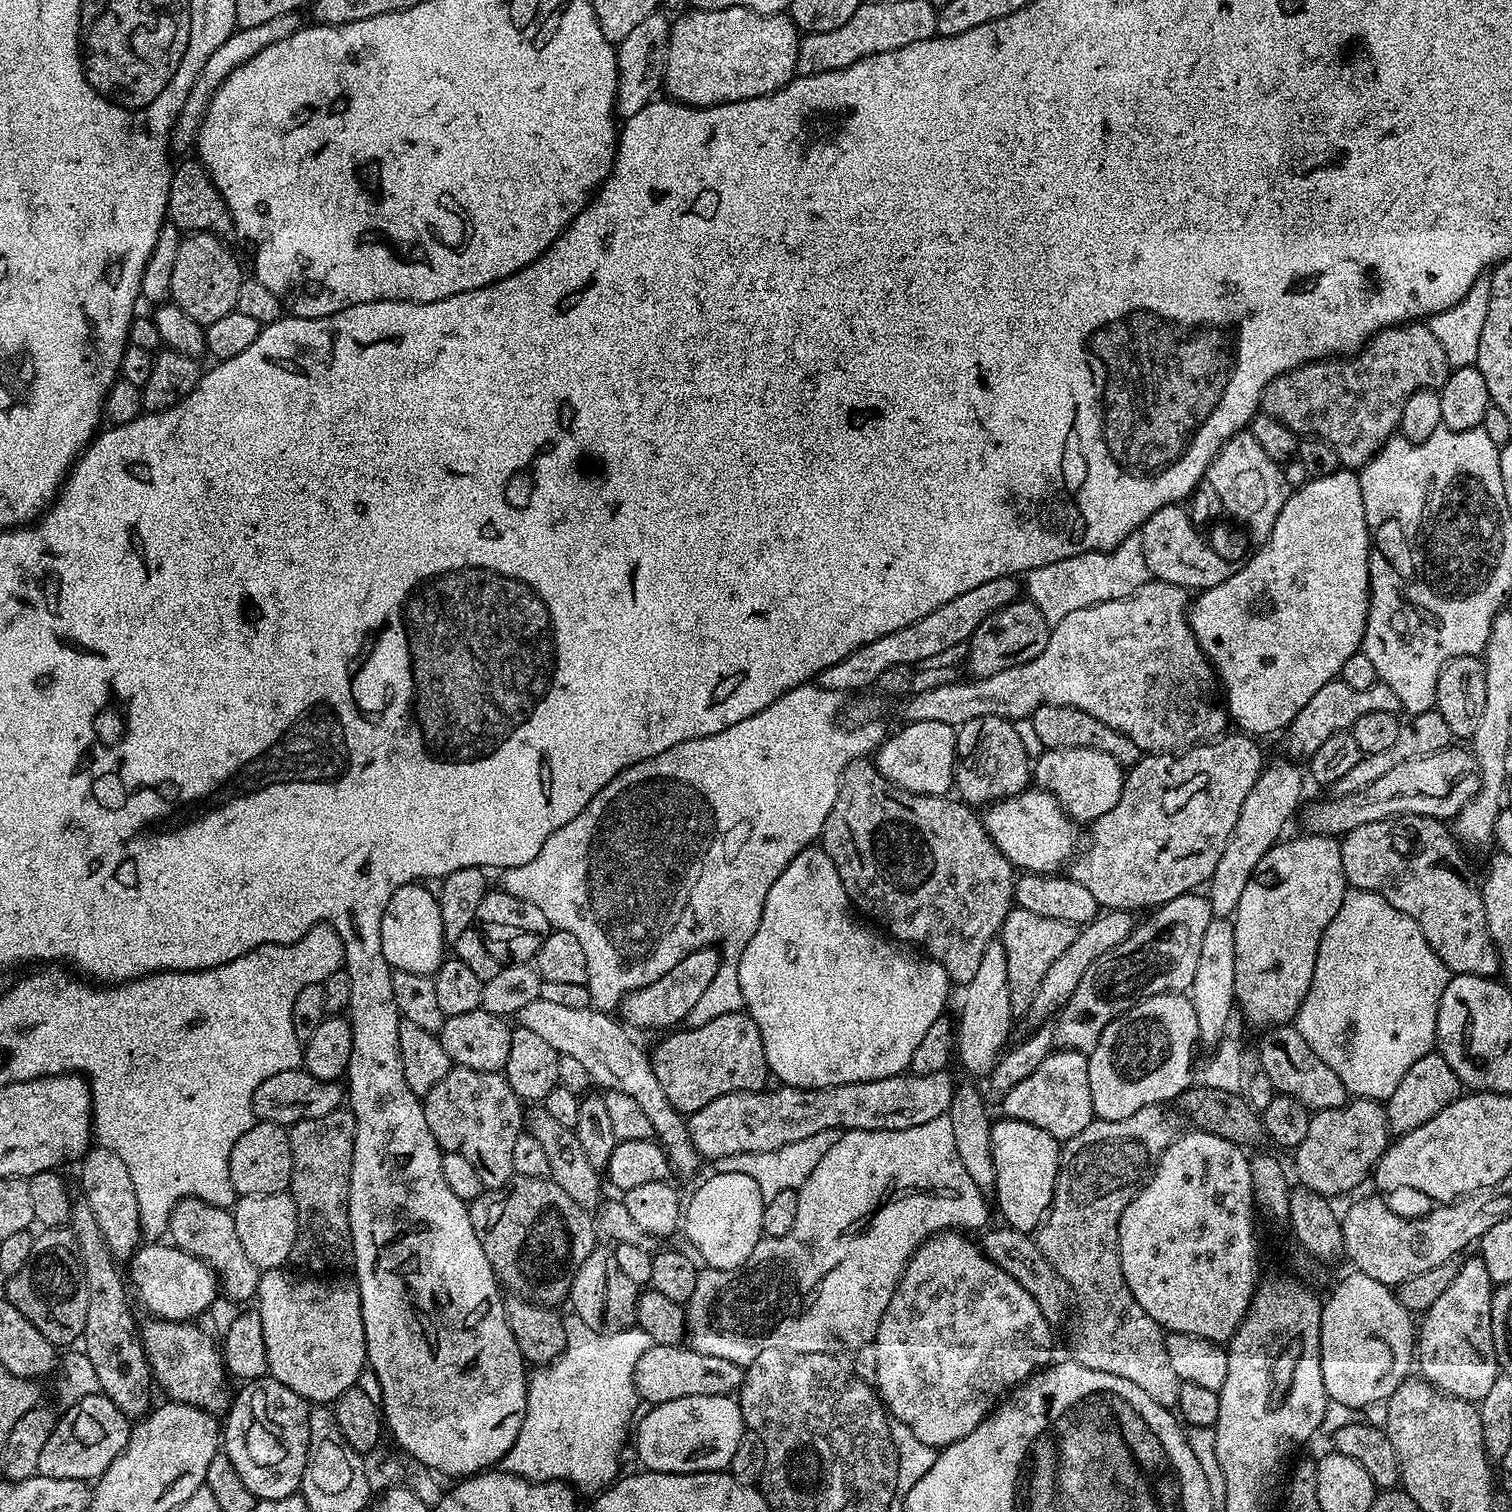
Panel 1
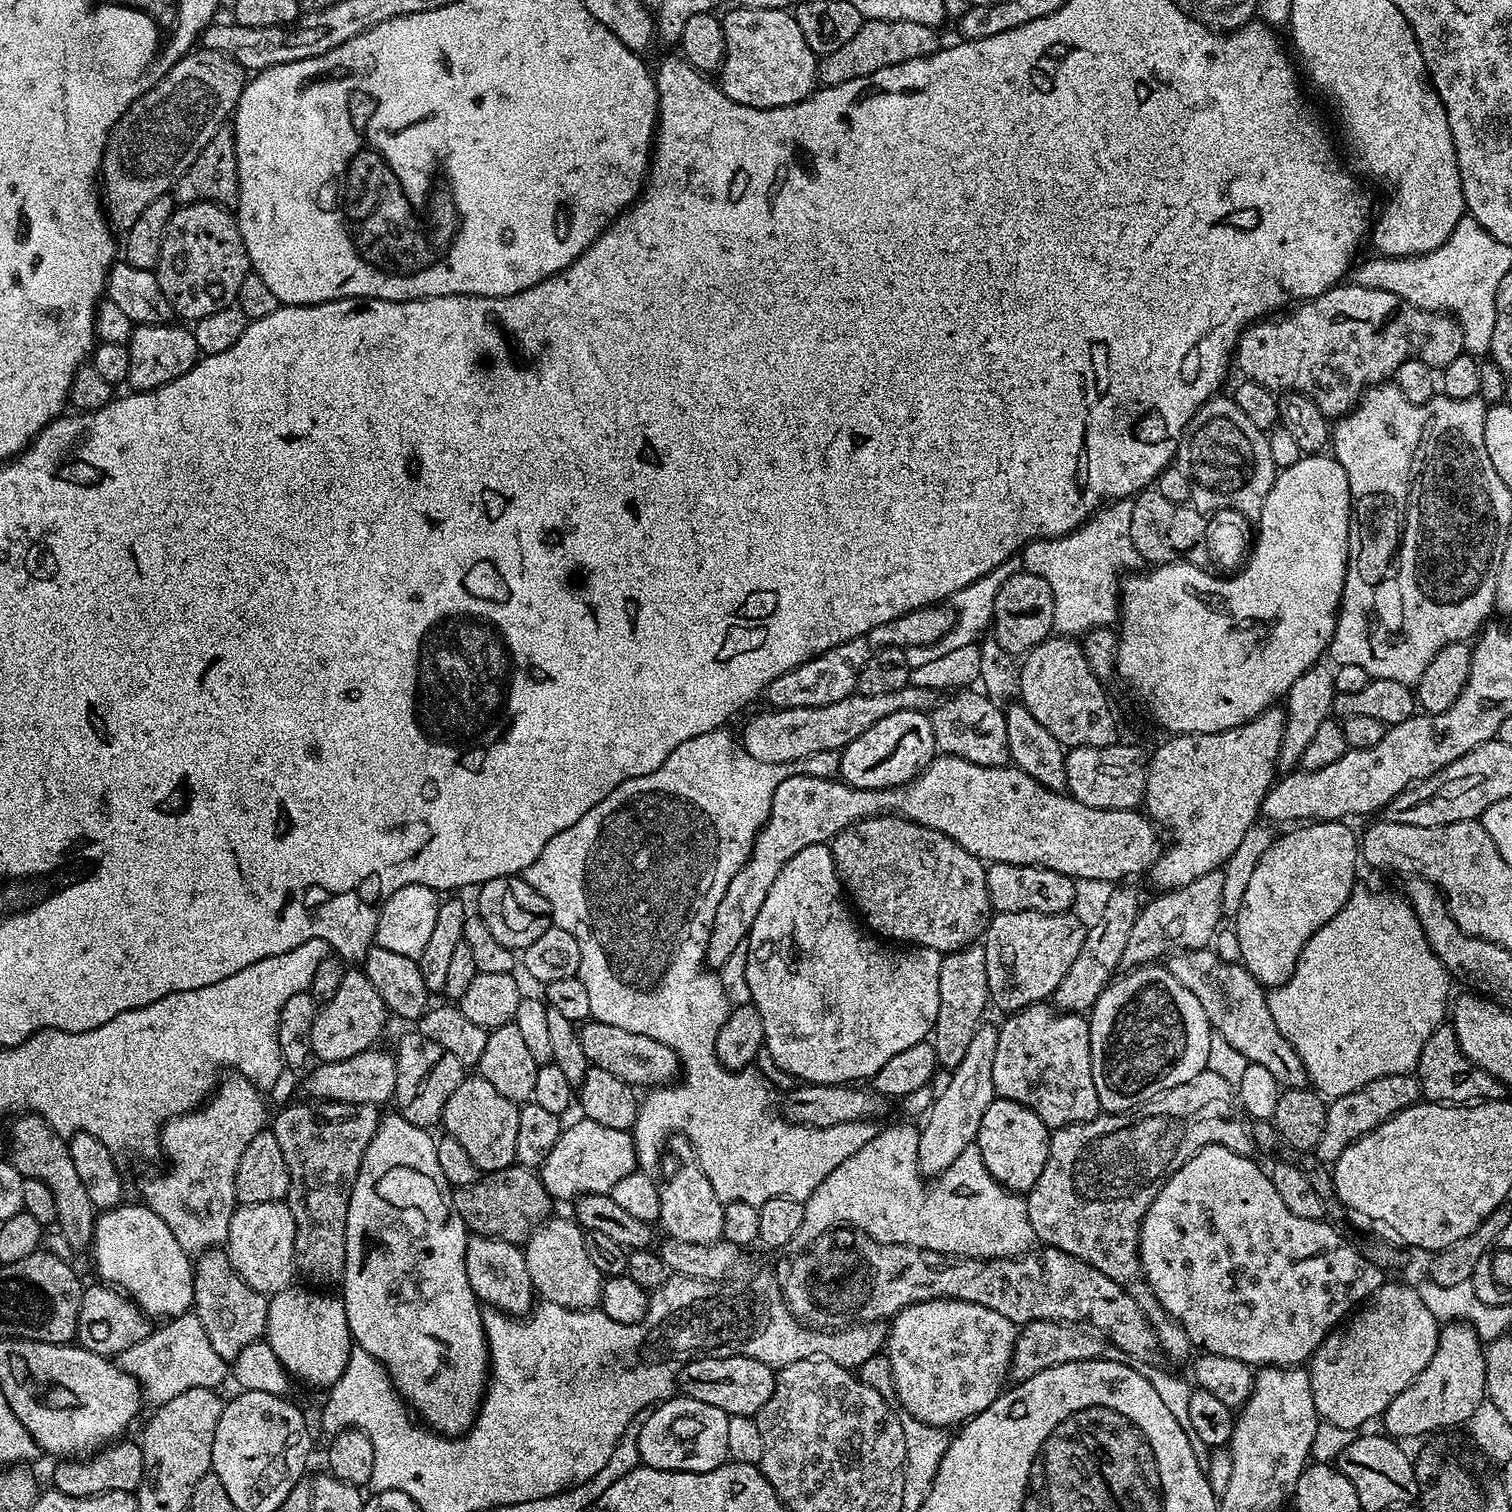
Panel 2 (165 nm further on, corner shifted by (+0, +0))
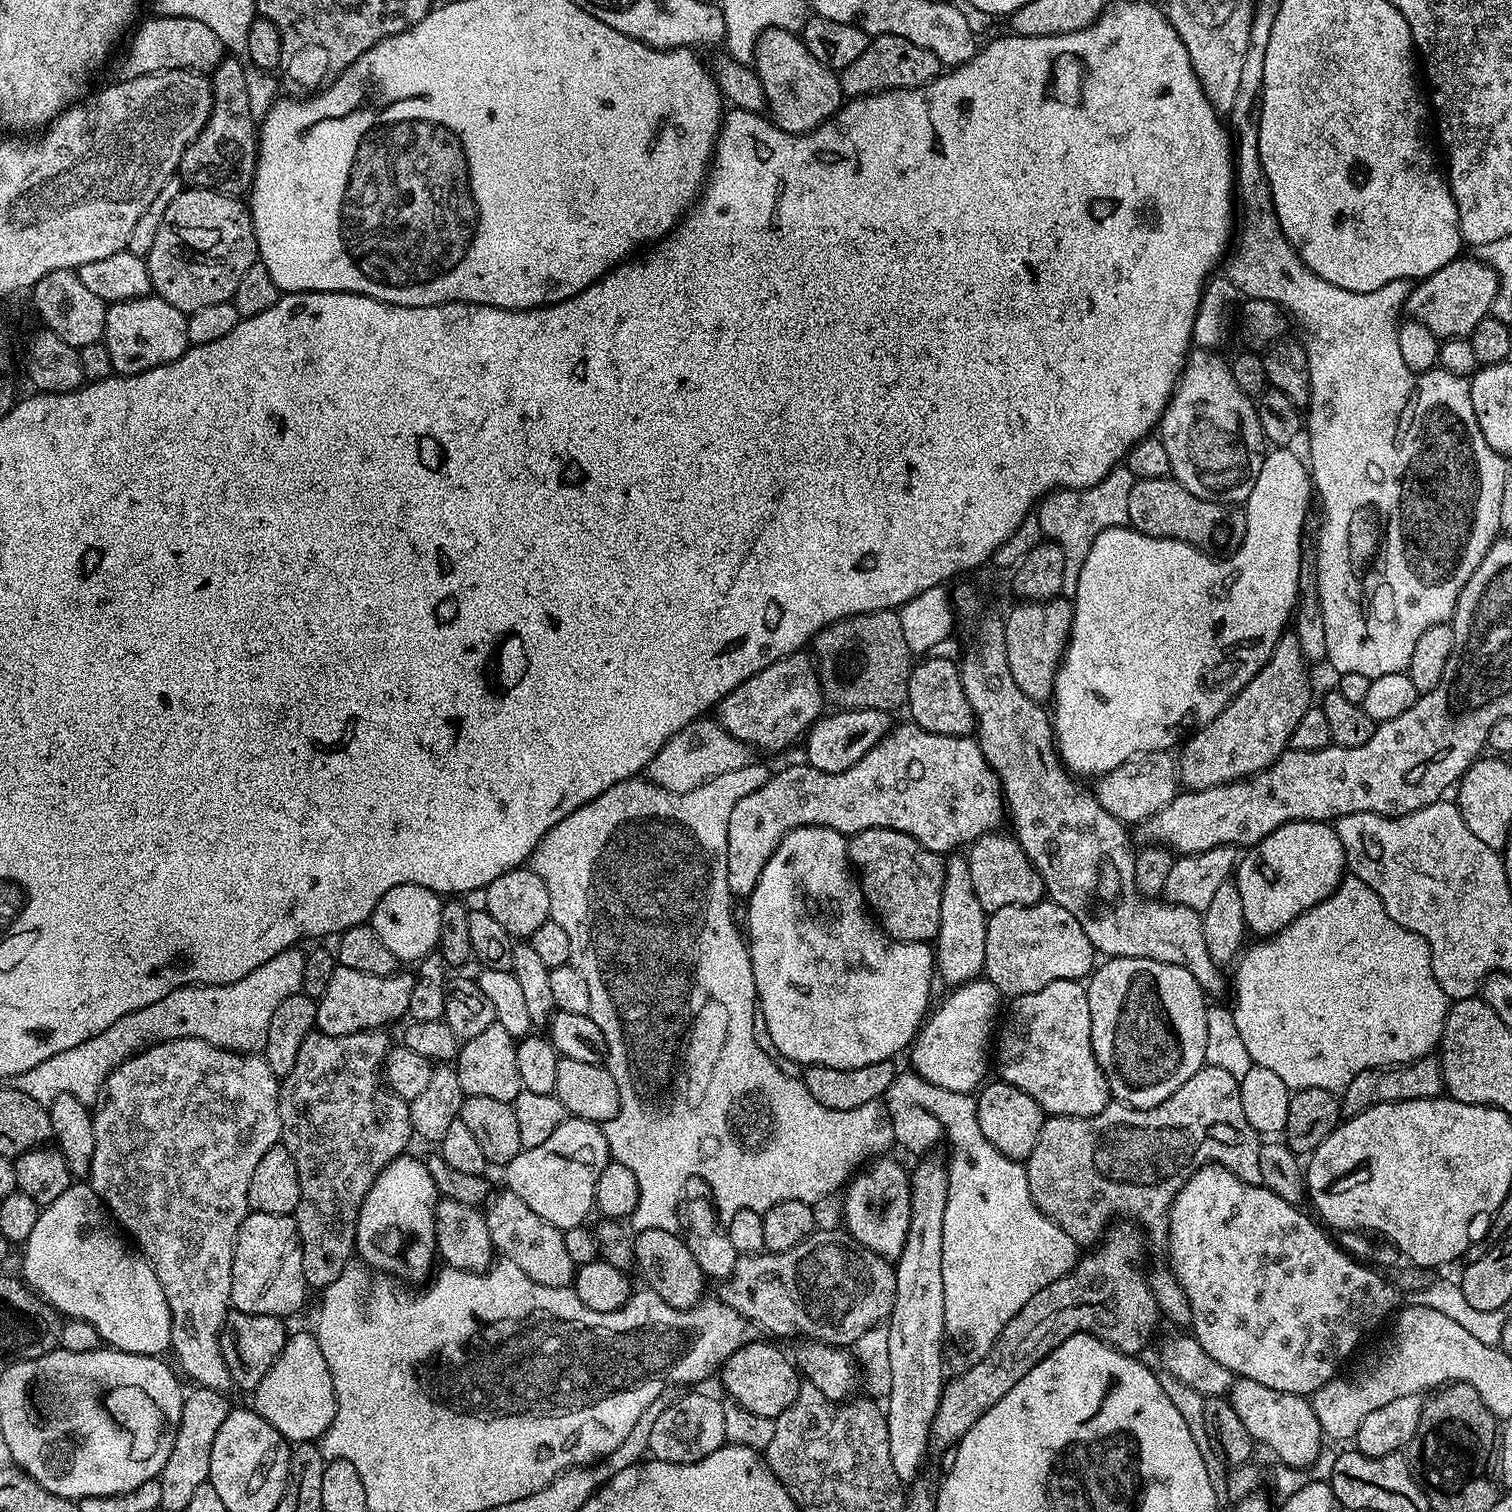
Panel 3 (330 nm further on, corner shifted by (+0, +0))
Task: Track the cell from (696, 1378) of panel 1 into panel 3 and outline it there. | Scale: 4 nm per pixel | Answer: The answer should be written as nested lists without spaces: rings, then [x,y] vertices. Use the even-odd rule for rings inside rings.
[[[760,1338],[744,1344],[730,1358],[726,1358],[718,1369],[720,1384],[729,1392],[731,1403],[741,1404],[754,1414],[766,1414],[778,1417],[798,1398],[802,1377],[793,1361],[784,1357],[780,1348],[772,1344],[763,1344]]]

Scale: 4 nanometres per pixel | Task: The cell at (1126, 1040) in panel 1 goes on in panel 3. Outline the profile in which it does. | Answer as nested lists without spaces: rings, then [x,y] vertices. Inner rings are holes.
[[[1114,956],[1103,963],[1101,968],[1099,965],[1091,973],[1086,984],[1096,1061],[1106,1074],[1108,1088],[1119,1103],[1127,1104],[1129,1108],[1153,1108],[1166,1102],[1166,1098],[1170,1098],[1186,1078],[1205,1067],[1206,994],[1198,986],[1194,974],[1190,974],[1190,970],[1182,970],[1182,966],[1125,956]]]

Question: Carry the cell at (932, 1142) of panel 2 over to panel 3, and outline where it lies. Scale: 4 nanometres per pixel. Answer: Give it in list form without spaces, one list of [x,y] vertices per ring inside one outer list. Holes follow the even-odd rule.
[[[921,1159],[916,1169],[911,1169],[910,1183],[910,1230],[906,1232],[906,1242],[902,1254],[895,1261],[896,1288],[895,1304],[887,1321],[888,1355],[892,1373],[892,1388],[886,1399],[885,1416],[887,1433],[890,1434],[890,1456],[895,1473],[902,1482],[914,1479],[931,1445],[931,1433],[934,1414],[946,1382],[944,1376],[944,1358],[942,1356],[942,1338],[944,1326],[944,1295],[942,1294],[942,1226],[948,1201],[948,1169],[945,1161]]]

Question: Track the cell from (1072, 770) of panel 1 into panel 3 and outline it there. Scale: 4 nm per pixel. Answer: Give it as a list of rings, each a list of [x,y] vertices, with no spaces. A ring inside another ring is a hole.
[[[1171,751],[1142,752],[1095,781],[1096,801],[1114,818],[1135,826],[1162,810],[1178,794],[1178,764]]]

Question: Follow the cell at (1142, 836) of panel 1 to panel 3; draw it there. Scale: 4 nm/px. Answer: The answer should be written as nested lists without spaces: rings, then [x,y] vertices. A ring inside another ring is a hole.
[[[1295,635],[1281,636],[1266,666],[1246,682],[1243,690],[1209,724],[1195,729],[1183,741],[1180,756],[1178,752],[1179,783],[1197,792],[1246,780],[1269,768],[1288,748],[1288,739],[1294,726],[1298,726],[1298,718],[1313,707],[1307,667]]]

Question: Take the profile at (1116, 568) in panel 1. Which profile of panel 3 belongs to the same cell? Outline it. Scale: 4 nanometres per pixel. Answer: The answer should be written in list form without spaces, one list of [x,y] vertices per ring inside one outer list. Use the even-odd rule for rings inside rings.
[[[1119,464],[1094,486],[1057,489],[1040,502],[1036,515],[1043,535],[1059,545],[1062,554],[1066,554],[1065,597],[1072,598],[1076,595],[1078,574],[1082,570],[1082,562],[1086,562],[1086,554],[1090,554],[1094,538],[1098,538],[1102,530],[1125,527],[1128,524],[1130,490],[1135,481],[1135,476],[1130,474],[1127,465]]]

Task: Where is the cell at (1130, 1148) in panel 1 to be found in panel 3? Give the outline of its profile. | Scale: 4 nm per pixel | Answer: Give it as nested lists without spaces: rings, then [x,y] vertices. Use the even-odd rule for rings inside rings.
[[[1205,1066],[1186,1078],[1186,1082],[1182,1082],[1166,1102],[1153,1108],[1129,1108],[1127,1104],[1110,1102],[1102,1114],[1090,1118],[1048,1116],[1026,1161],[1030,1194],[1042,1214],[1062,1226],[1078,1246],[1095,1245],[1116,1217],[1127,1218],[1139,1225],[1146,1237],[1150,1264],[1152,1260],[1152,1269],[1146,1272],[1148,1285],[1158,1302],[1160,1315],[1176,1327],[1173,1329],[1188,1330],[1192,1326],[1190,1298],[1186,1298],[1186,1290],[1182,1290],[1168,1262],[1168,1212],[1178,1190],[1182,1190],[1184,1183],[1203,1164],[1221,1164],[1242,1178],[1242,1182],[1260,1184],[1262,1174],[1258,1167],[1258,1150],[1261,1143],[1261,1137],[1250,1126],[1242,1110],[1240,1081],[1216,1066]]]

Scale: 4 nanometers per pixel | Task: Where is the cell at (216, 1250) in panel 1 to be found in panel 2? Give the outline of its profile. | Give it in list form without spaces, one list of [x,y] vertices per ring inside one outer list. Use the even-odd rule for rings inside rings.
[[[210,1248],[199,1253],[194,1260],[192,1273],[194,1298],[192,1308],[201,1320],[211,1346],[219,1358],[231,1362],[238,1359],[255,1340],[261,1339],[268,1330],[269,1297],[255,1292],[234,1270],[227,1251]]]

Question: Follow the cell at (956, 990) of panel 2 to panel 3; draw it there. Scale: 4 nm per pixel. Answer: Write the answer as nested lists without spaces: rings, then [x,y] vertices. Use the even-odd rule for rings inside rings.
[[[952,854],[944,861],[944,881],[942,882],[942,918],[934,941],[934,968],[948,986],[968,984],[983,973],[986,962],[986,930],[989,913],[985,912],[978,894],[974,894],[974,882],[970,878],[967,855]]]

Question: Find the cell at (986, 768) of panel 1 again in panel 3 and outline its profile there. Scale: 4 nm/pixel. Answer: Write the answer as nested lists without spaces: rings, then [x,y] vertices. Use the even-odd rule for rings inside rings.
[[[924,658],[913,667],[908,683],[906,712],[912,715],[909,716],[911,723],[934,734],[972,736],[976,730],[976,715],[966,698],[966,690],[962,690],[962,678],[955,660]]]

